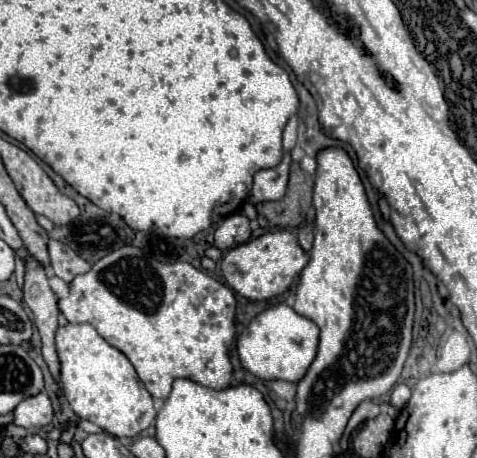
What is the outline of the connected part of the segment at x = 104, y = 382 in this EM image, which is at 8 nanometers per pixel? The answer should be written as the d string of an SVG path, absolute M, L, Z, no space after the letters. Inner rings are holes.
M67 324L57 330L57 354L61 362L59 386L73 412L117 438L133 438L155 420L153 398L139 380L129 358L107 344L91 324Z

